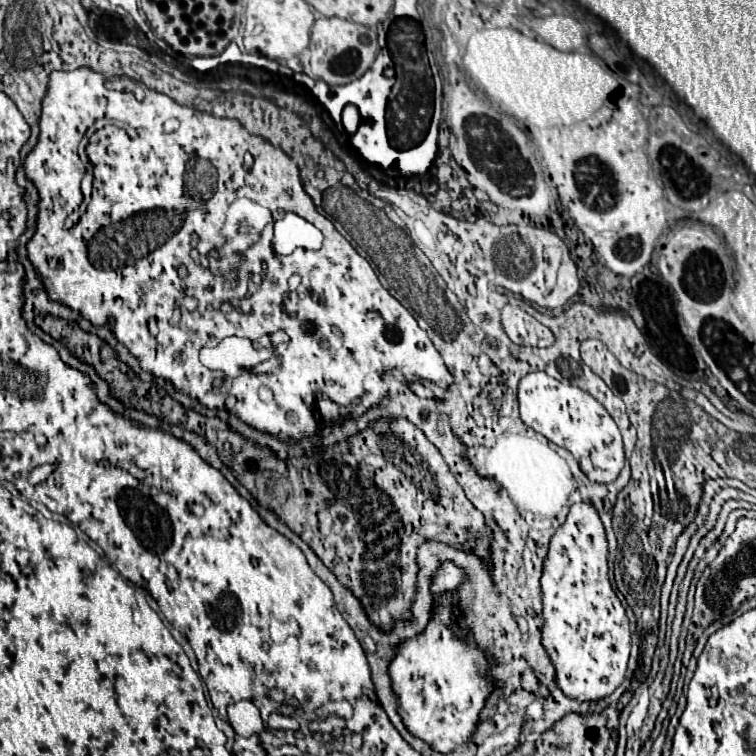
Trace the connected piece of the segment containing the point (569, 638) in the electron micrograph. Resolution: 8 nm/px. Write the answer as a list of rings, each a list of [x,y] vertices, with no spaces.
[[[583,501],[571,505],[564,524],[553,535],[553,539],[550,539],[549,555],[543,565],[541,587],[543,587],[543,619],[545,619],[543,645],[555,665],[557,685],[569,697],[579,701],[593,701],[611,695],[623,681],[627,669],[631,633],[625,609],[609,583],[607,539],[603,523],[593,503]]]

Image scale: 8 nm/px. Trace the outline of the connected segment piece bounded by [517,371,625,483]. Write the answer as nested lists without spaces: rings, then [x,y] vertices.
[[[539,371],[521,379],[517,397],[520,417],[523,417],[527,427],[567,449],[593,483],[611,483],[619,477],[625,465],[621,433],[605,407],[589,393],[573,387],[572,382],[561,382]]]

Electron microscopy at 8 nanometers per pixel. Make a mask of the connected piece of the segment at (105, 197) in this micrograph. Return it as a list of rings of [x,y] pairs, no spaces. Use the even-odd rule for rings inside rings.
[[[87,67],[53,71],[47,97],[43,99],[39,143],[25,159],[25,175],[37,185],[41,197],[37,231],[27,243],[27,251],[51,299],[79,311],[93,325],[103,325],[107,317],[113,315],[115,337],[141,361],[145,371],[171,381],[179,391],[199,399],[211,409],[233,409],[241,421],[259,431],[277,435],[279,439],[299,439],[315,435],[321,425],[319,413],[309,411],[311,401],[325,393],[341,407],[355,407],[355,399],[361,395],[385,395],[387,385],[377,375],[385,369],[402,373],[405,387],[407,381],[415,380],[414,376],[429,379],[441,387],[451,383],[451,375],[443,365],[439,351],[417,325],[415,317],[389,295],[369,261],[351,247],[327,217],[317,213],[313,201],[303,191],[297,163],[279,147],[249,135],[237,121],[219,119],[177,105],[167,95],[151,89],[145,89],[143,101],[137,101],[131,93],[107,89],[103,75],[93,73]],[[97,119],[107,119],[109,127],[97,131],[97,137],[93,137],[87,147],[95,175],[93,197],[81,219],[67,229],[65,219],[79,207],[77,203],[83,201],[79,183],[85,169],[81,169],[77,145]],[[167,119],[179,121],[177,129],[171,133],[163,131]],[[237,197],[247,197],[267,207],[274,222],[289,211],[305,217],[323,233],[321,249],[305,254],[304,250],[295,250],[291,255],[277,255],[272,247],[273,228],[265,228],[261,244],[266,250],[255,253],[255,263],[259,265],[245,265],[243,271],[241,267],[231,269],[231,263],[223,261],[219,249],[225,245],[225,237],[221,235],[225,213]],[[293,273],[301,275],[301,285],[295,291],[289,291],[289,277]],[[241,285],[245,295],[243,301],[239,299]],[[189,297],[197,303],[195,311],[187,311],[185,301]],[[151,315],[157,317],[159,327],[155,337],[147,329],[147,319]],[[277,329],[285,331],[289,341],[271,347],[271,335],[277,333]],[[231,335],[251,339],[255,349],[269,349],[273,351],[273,357],[235,379],[203,367],[199,363],[201,347],[217,347],[221,339]],[[261,385],[267,385],[273,391],[273,403],[263,403],[259,399],[257,391]]]

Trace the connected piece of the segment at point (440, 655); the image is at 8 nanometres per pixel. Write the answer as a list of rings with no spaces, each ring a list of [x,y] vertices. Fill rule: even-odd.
[[[439,561],[431,579],[433,607],[429,623],[413,639],[401,641],[389,663],[391,687],[399,699],[397,711],[407,731],[429,743],[429,747],[439,753],[455,751],[471,741],[485,699],[497,689],[497,683],[489,679],[489,667],[493,667],[493,661],[473,643],[473,639],[469,639],[467,631],[457,629],[457,623],[465,613],[457,603],[455,593],[465,577],[467,573],[453,561]]]

